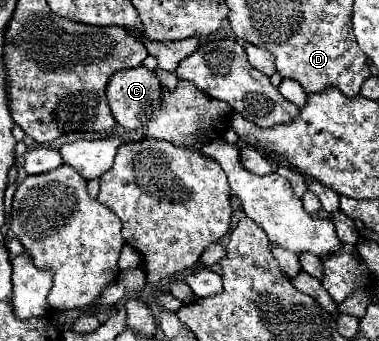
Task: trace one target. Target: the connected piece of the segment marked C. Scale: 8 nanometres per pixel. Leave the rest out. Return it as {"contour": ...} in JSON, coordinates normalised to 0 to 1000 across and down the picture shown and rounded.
{"contour":[[[364,194],[354,205],[317,205],[317,211],[306,211],[290,229],[285,258],[280,258],[280,287],[285,287],[285,305],[290,305],[296,340],[306,346],[306,358],[317,370],[327,370],[338,381],[364,381],[375,370],[369,346],[359,346],[359,340],[369,328],[401,328],[417,311],[417,293],[422,293],[427,276],[433,276],[427,246],[406,223],[406,211],[380,199],[380,194]]]}

